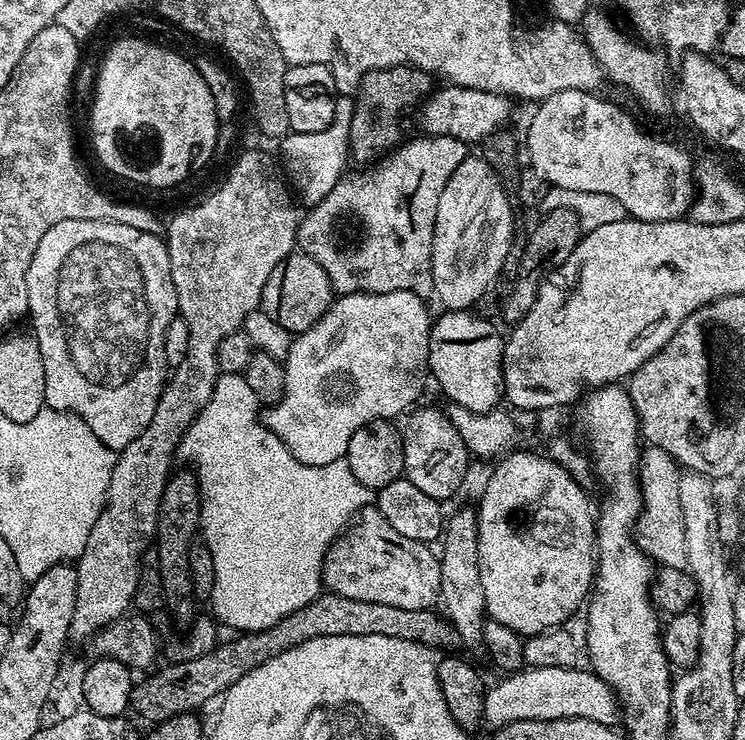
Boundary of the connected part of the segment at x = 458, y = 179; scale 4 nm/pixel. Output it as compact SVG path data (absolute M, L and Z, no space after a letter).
M469 155L468 159L454 170L442 198L438 198L438 214L434 218L434 238L432 239L432 273L434 274L434 296L440 299L445 309L468 310L472 303L491 286L496 275L508 260L512 248L512 204L506 194L498 174L479 155Z

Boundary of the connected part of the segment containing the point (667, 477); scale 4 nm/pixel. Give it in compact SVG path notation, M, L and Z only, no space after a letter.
M645 447L638 465L642 511L636 517L634 539L645 556L666 568L687 569L686 526L682 522L682 497L678 494L682 469L675 458L661 448Z

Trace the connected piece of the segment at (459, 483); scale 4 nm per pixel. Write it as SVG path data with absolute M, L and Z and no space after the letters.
M416 406L407 413L408 421L402 424L404 438L404 476L418 486L418 490L430 494L430 498L447 502L464 484L468 476L470 453L462 434L450 422L448 416L436 408Z

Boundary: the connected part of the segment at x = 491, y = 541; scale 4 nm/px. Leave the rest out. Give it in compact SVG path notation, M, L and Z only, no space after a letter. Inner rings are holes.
M514 450L505 455L499 461L501 464L493 470L480 496L476 521L480 535L478 574L482 578L487 615L527 638L549 628L567 625L567 620L579 608L581 611L594 587L597 547L594 504L592 508L581 484L547 455L520 451Z

